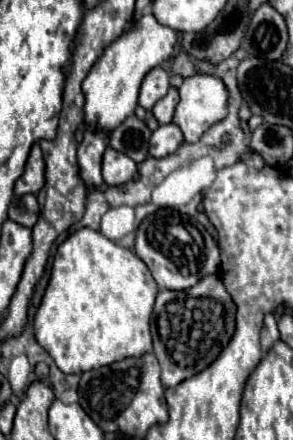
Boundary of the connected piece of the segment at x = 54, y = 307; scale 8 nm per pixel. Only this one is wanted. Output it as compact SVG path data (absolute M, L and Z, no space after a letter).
M87 227L79 229L57 247L49 285L33 319L35 339L53 357L63 373L83 373L95 367L105 367L107 363L115 363L125 357L143 355L143 351L151 351L149 319L155 295L157 283L155 279L151 279L147 267L139 263L139 257L135 253L103 237L99 231Z

